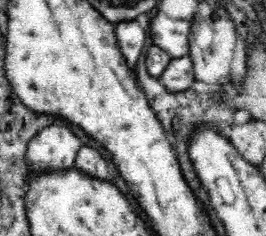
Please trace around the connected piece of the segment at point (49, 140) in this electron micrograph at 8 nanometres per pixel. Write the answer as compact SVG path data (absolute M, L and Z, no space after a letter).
M53 123L29 141L24 160L30 171L69 169L82 145L67 126Z

